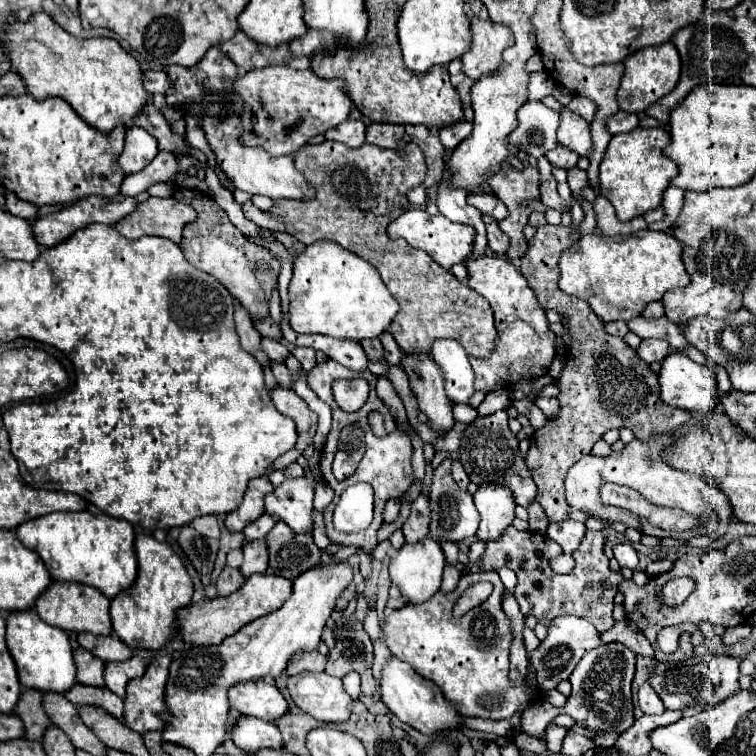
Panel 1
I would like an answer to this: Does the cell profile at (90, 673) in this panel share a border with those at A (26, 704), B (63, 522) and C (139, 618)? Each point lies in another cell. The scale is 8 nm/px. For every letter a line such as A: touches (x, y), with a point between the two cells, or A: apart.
A: apart
B: apart
C: apart

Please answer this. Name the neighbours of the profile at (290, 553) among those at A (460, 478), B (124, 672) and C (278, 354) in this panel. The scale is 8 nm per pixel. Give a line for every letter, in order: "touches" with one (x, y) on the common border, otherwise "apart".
A: apart
B: apart
C: apart

